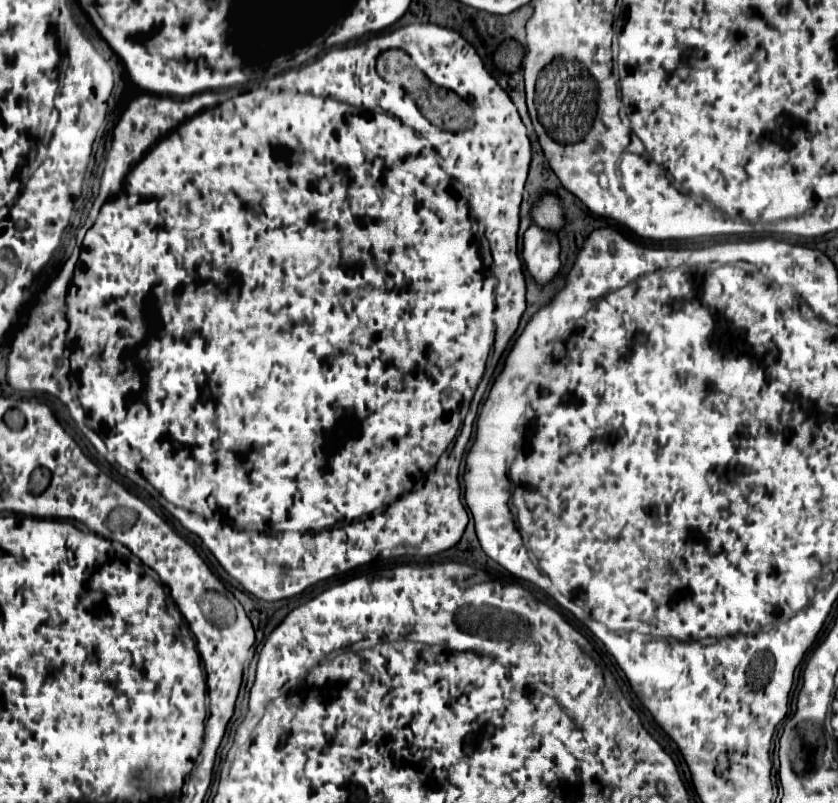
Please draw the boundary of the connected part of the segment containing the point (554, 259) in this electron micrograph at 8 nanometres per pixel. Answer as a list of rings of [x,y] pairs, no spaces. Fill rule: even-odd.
[[[529,226],[523,238],[523,260],[527,272],[539,286],[549,284],[561,268],[557,236],[537,226]]]

